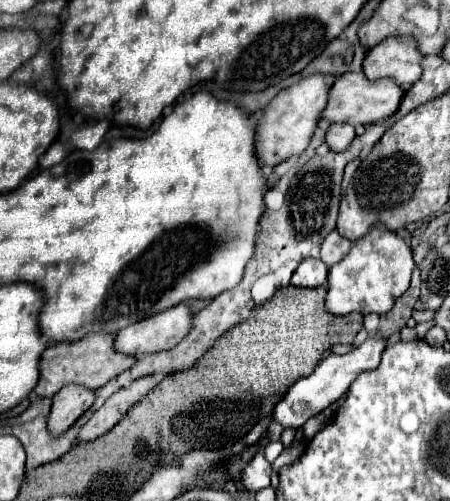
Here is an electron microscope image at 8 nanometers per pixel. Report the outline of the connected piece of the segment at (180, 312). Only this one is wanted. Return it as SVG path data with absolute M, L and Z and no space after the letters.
M177 304L173 308L167 308L165 312L159 312L157 316L151 316L149 320L141 320L137 324L131 324L129 328L123 328L115 336L113 346L117 352L127 356L169 350L189 332L191 316L193 314L189 306Z

